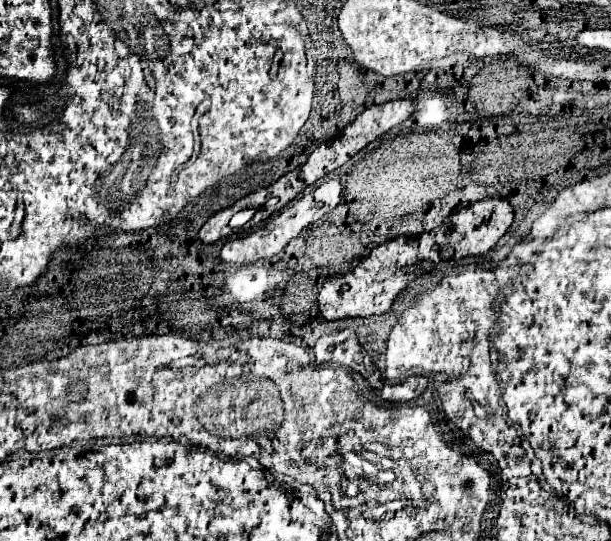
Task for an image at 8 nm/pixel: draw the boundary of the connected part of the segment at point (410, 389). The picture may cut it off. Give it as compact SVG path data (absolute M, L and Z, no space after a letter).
M408 377L402 383L390 383L384 381L380 395L388 401L410 401L418 395L422 395L422 391L426 389L426 379L424 377Z

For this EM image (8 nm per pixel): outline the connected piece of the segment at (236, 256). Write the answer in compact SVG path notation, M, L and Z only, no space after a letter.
M334 177L334 179L330 179L330 181L326 181L326 183L318 185L318 187L314 187L312 191L306 191L292 207L286 207L272 221L268 221L262 229L250 233L244 239L232 239L232 241L228 241L222 247L222 251L220 251L220 261L234 263L234 265L246 265L246 263L254 263L258 259L270 259L270 257L274 257L276 253L280 253L288 245L290 239L298 237L298 233L304 227L316 223L324 213L332 211L340 203L340 197L342 197L342 185L340 185L338 177Z

